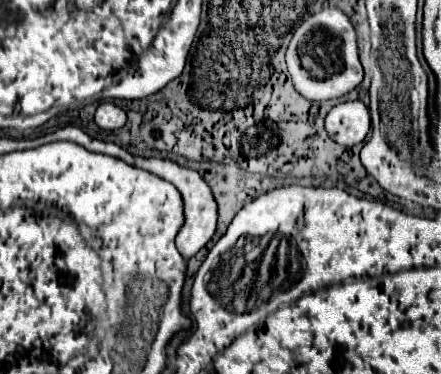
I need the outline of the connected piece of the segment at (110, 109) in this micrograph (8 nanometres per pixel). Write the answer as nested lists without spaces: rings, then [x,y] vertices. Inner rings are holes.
[[[101,102],[97,112],[95,112],[95,122],[103,130],[115,130],[115,128],[121,128],[127,122],[127,116],[125,116],[123,108],[119,108],[117,104]]]

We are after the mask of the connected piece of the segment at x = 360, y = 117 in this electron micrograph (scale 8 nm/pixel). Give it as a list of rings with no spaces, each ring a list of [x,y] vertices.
[[[361,100],[341,102],[327,114],[325,128],[335,142],[343,146],[355,146],[365,140],[371,128],[369,108]]]

